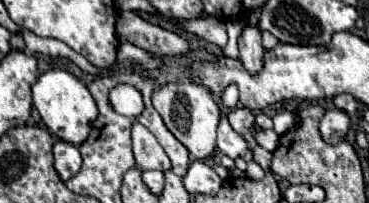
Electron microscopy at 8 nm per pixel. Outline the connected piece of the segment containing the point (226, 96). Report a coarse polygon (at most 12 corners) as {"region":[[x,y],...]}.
{"region":[[235,83],[223,91],[227,109],[239,103],[239,91]]}

